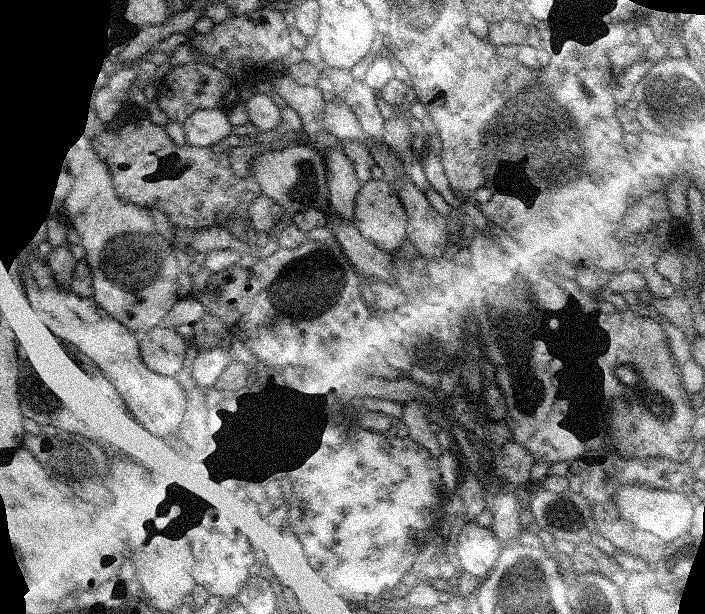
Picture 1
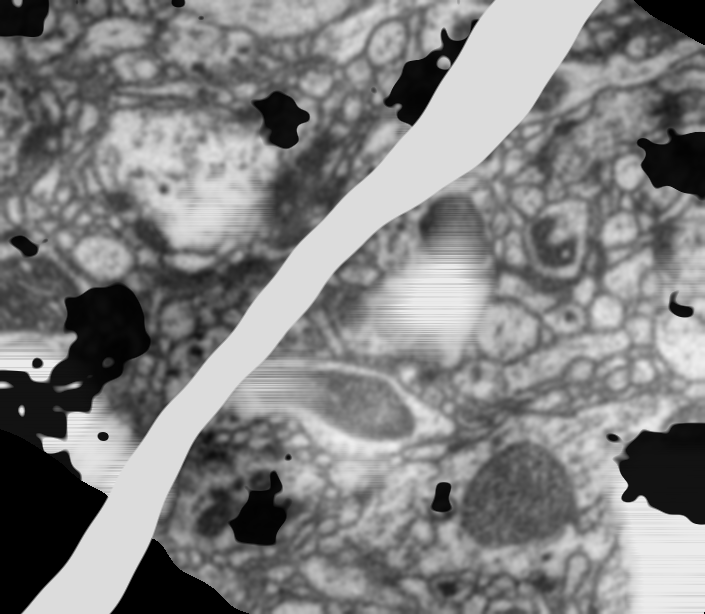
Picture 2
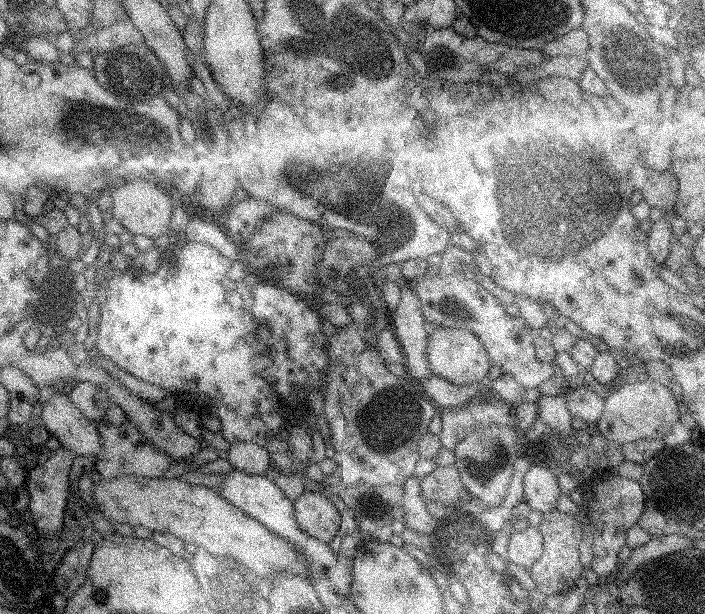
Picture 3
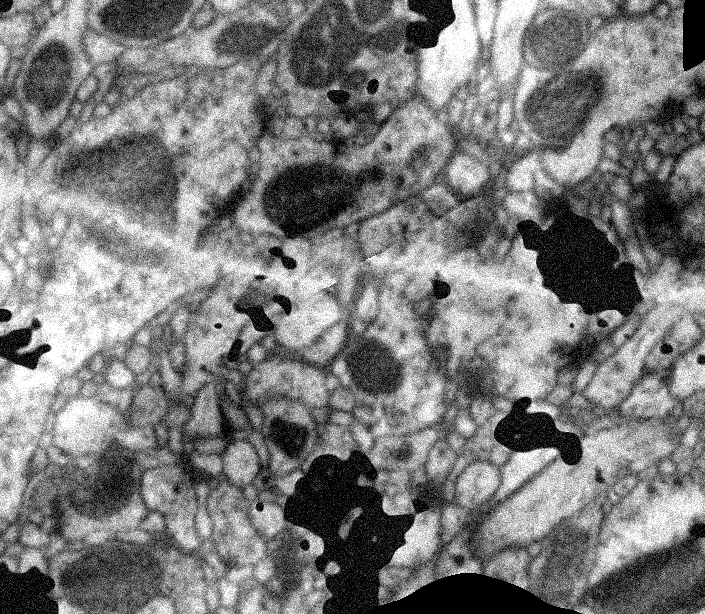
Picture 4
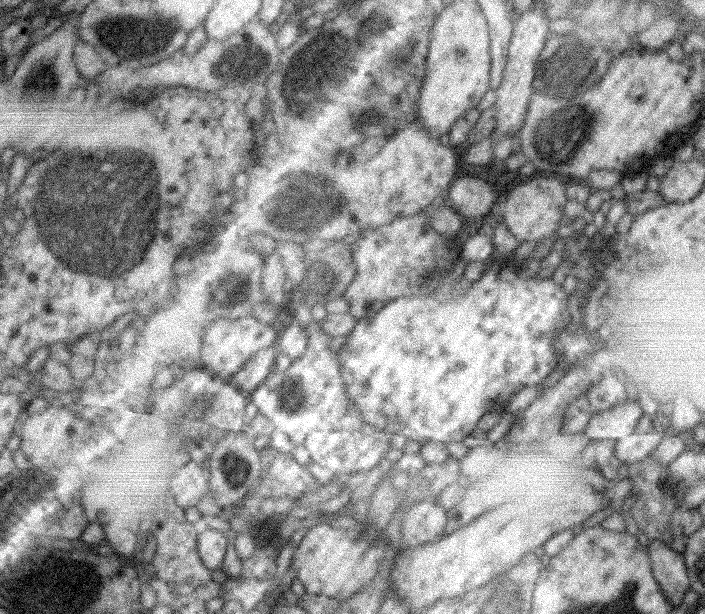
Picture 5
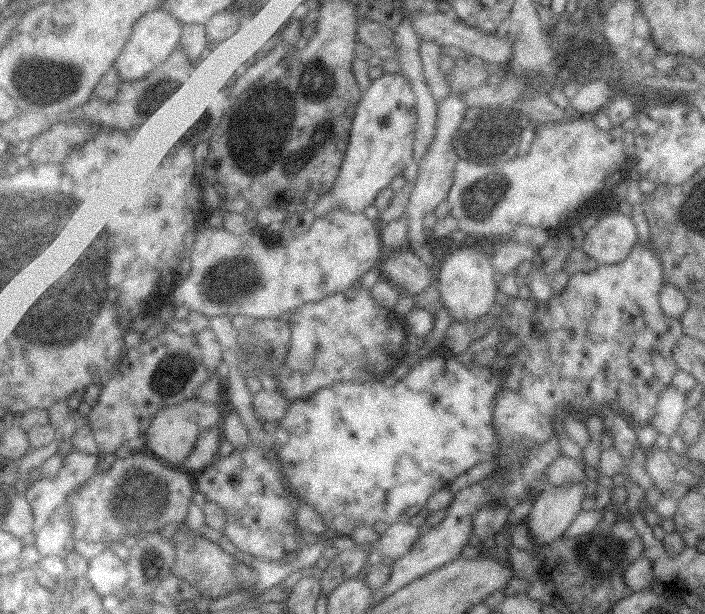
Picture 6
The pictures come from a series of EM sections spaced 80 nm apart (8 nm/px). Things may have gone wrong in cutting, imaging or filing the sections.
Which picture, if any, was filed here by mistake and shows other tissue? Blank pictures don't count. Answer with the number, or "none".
none

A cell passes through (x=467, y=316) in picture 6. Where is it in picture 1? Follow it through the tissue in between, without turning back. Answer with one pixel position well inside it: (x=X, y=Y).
(x=478, y=549)

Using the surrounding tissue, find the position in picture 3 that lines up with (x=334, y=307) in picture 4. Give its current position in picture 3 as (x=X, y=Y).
(x=424, y=354)

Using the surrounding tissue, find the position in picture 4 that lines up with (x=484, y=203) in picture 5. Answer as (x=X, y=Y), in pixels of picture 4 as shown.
(x=484, y=183)

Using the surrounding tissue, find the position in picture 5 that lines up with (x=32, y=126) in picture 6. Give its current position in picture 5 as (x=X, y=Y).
(x=112, y=85)

